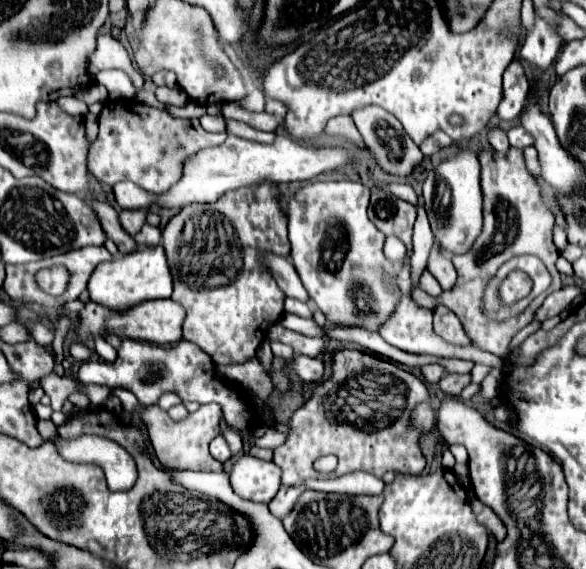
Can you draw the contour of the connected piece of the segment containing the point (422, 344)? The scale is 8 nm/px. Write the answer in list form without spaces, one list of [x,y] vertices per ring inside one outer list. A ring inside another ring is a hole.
[[[404,296],[400,300],[394,316],[380,328],[380,336],[388,344],[392,344],[392,346],[396,346],[404,352],[412,352],[412,354],[432,354],[432,356],[442,356],[442,358],[464,358],[464,360],[474,360],[476,364],[488,364],[488,366],[494,366],[494,368],[500,368],[500,364],[502,364],[502,360],[498,360],[494,354],[482,352],[480,348],[474,348],[472,344],[460,348],[460,346],[452,346],[452,344],[444,342],[432,330],[432,312],[418,306],[410,296]]]

